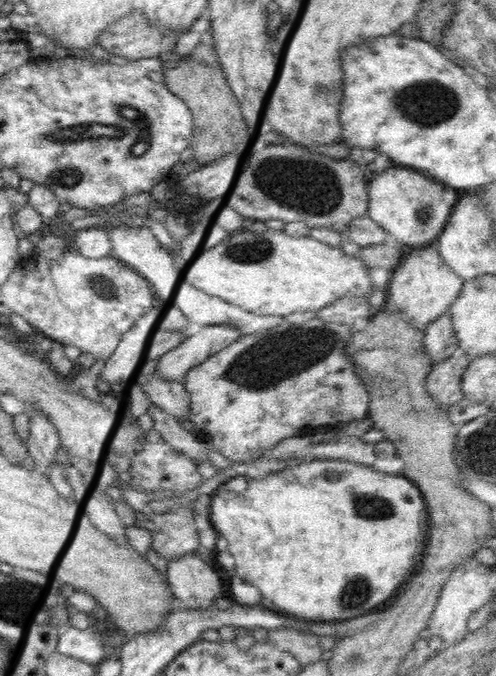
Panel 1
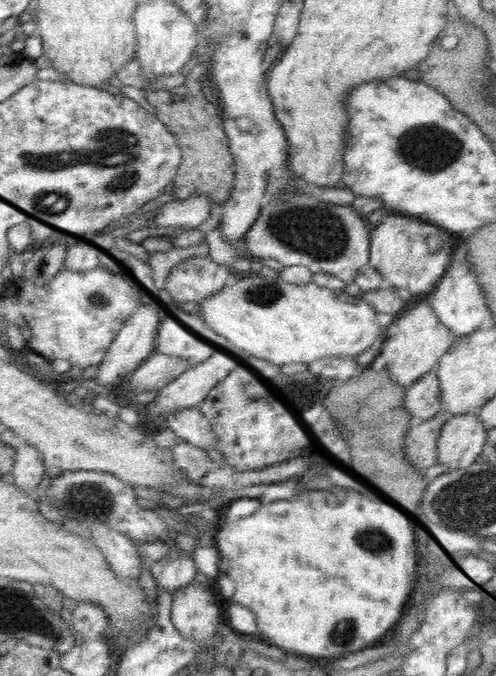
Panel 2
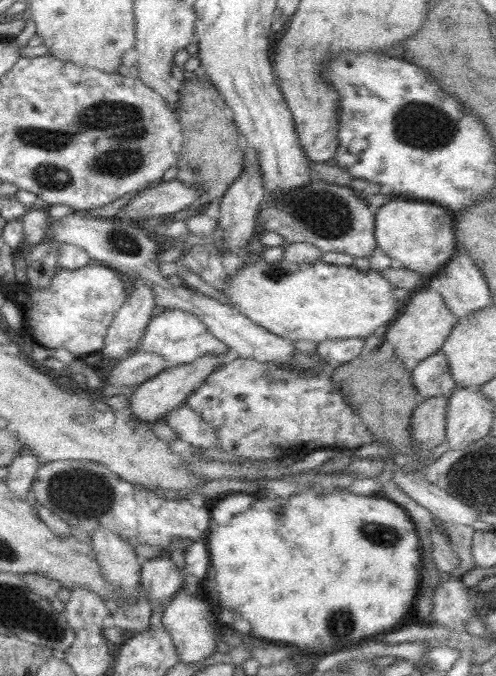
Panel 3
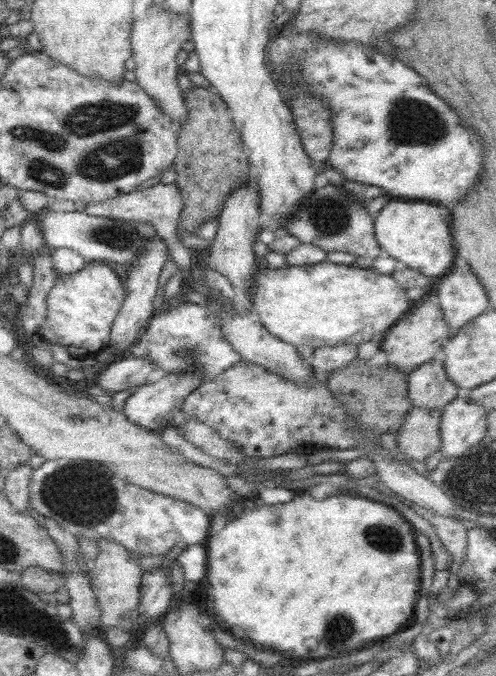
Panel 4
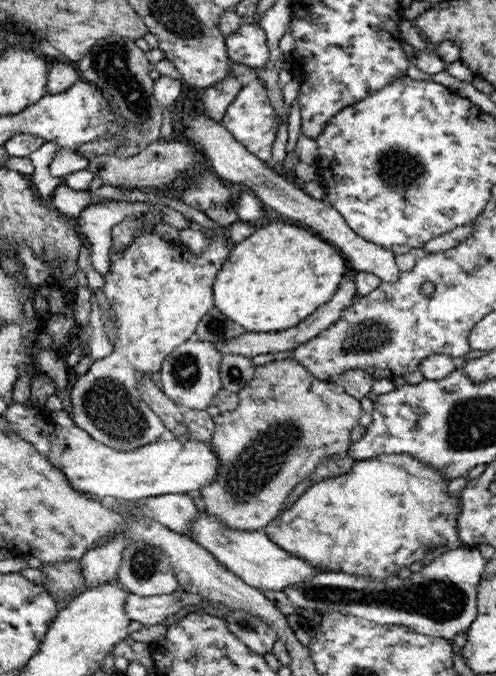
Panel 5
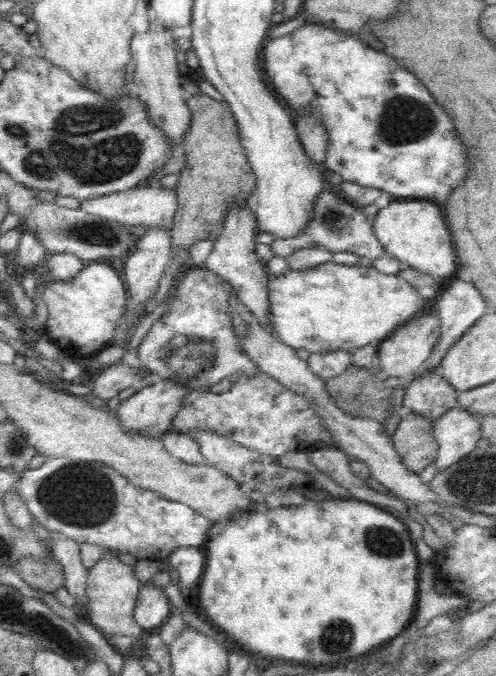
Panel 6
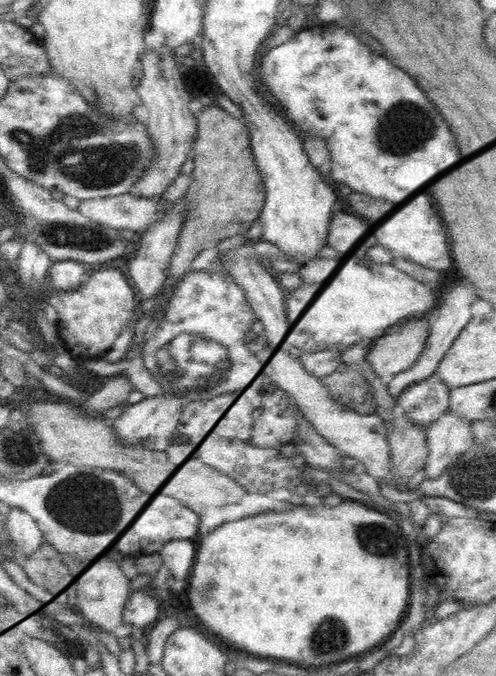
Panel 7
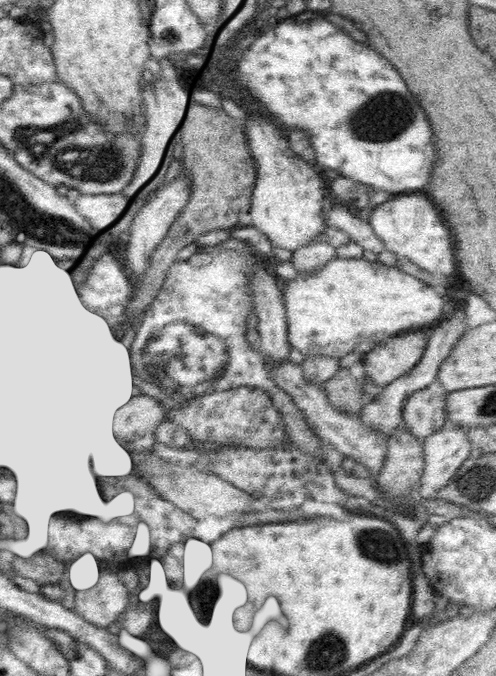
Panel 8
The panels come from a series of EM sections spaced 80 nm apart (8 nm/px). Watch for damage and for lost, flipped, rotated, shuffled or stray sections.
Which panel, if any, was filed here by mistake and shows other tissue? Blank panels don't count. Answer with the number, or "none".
5

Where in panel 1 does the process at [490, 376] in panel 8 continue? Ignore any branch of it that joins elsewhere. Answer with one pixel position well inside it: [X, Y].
[491, 310]

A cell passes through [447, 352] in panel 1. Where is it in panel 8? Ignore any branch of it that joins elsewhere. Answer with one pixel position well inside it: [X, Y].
[423, 414]

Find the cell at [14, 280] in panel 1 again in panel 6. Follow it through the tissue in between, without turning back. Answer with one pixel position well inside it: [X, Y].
[81, 315]

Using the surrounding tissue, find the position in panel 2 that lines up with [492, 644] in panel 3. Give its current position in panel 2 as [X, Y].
[480, 657]

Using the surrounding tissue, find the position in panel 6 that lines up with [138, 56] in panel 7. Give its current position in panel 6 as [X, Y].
[133, 51]

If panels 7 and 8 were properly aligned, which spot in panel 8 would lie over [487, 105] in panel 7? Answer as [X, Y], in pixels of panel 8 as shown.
[473, 96]

